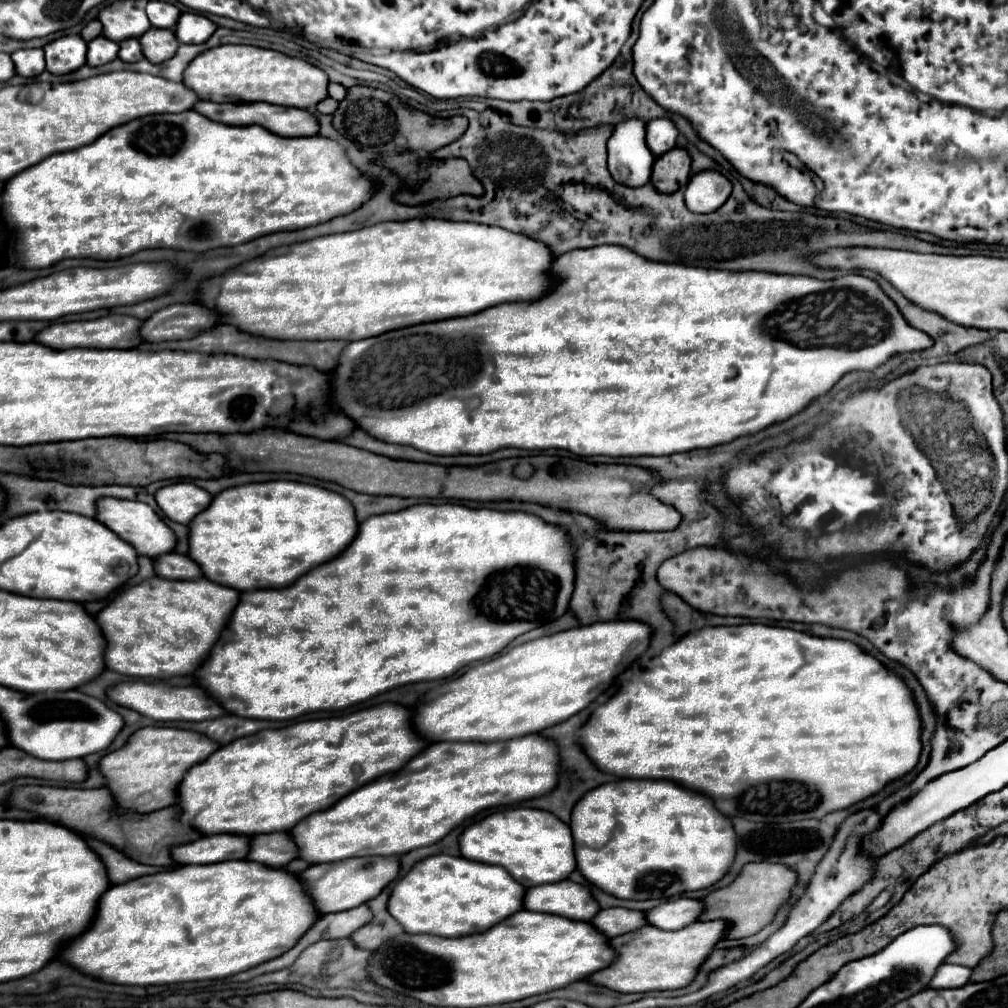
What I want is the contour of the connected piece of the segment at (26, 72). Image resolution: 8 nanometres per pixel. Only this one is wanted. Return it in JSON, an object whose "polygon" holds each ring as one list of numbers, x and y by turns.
{"polygon":[[19,49,11,59,15,63,15,73,23,77,37,77,45,69,43,49]]}

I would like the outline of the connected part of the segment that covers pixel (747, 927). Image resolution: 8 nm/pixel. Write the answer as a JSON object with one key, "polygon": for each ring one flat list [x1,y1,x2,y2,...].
{"polygon":[[747,863,731,885,727,885,725,889,717,889,703,899,705,911,699,919,725,919,729,923,727,939,743,939,755,935,773,921,779,905,789,899,795,883,797,873,789,871,789,867,781,863]]}

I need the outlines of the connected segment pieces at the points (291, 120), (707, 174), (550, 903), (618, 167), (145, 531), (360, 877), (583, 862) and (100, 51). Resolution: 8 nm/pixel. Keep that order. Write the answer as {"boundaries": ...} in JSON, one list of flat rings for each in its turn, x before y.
{"boundaries":[[[197,101,193,111,209,117,211,121,225,123,225,125,259,125,279,137,309,137,317,135,317,121,309,111,293,109,293,107,277,107,271,103,213,103,213,101]],[[705,169,693,173,685,187,685,203,689,211,709,213,719,209,731,195,731,183,719,171]],[[565,879,559,883,545,883,527,889,525,909,553,913,577,921,591,921,599,911,599,903,585,885]],[[627,119,613,127,607,143,609,171,617,183,639,187,649,183,653,155,645,147,645,123,641,119]],[[105,497,97,503,97,517,95,519,99,523,105,523,105,527,109,527,117,535,121,535,121,539,125,539,127,543,131,543,139,555,157,559,161,555,173,553,173,549,175,549,175,543,177,543,175,533,163,523,163,519,147,503]],[[371,855,369,859,345,859,345,863,317,863,303,871,299,877,307,885,307,891,311,893,317,909,325,915,359,907,361,903,367,903,369,899,377,897,391,881,397,879,399,869,401,869,399,855,395,857]],[[619,779,619,781,611,781,611,783,605,783,605,785,599,785,599,787,587,791,573,807,571,831,573,831,575,857,577,857,579,871,585,875,585,879,589,883,593,883,595,887,599,887,605,893,611,893,619,899,669,899,679,893,707,889,729,873,729,869,733,865,733,855,737,855,737,835,733,831,731,819,727,815,721,815,717,811,717,807,713,807,713,801,707,795,689,791,687,787,679,787,679,783,671,783,665,779,661,779,661,781,657,781,657,779]],[[99,35,97,39,91,39,87,43,87,65,91,67,97,67,97,65,103,65,103,63,109,63,113,59,117,59,117,53,119,53,119,45,113,43,111,39,105,39,103,35]]]}

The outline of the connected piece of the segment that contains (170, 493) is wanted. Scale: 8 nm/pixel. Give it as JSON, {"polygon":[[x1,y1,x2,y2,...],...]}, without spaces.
{"polygon":[[193,483,167,485,157,491,155,499,169,519,183,525,189,525,213,501,213,497,205,489]]}

